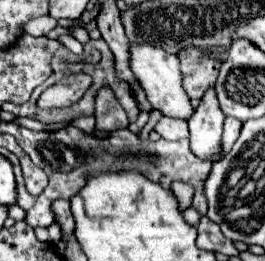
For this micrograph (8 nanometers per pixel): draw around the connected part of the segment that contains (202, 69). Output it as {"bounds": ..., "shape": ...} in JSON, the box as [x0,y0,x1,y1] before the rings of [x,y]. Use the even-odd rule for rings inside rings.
{"bounds":[177,48,221,100],"shape":[[[183,48],[177,52],[183,72],[183,88],[191,100],[199,100],[203,92],[215,84],[221,60],[205,56],[199,48]]]}

